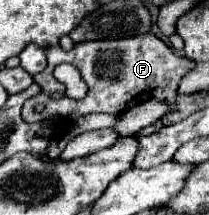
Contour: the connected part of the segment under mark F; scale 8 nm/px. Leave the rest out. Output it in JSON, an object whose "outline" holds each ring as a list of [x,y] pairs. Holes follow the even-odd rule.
{"outline":[[[153,32],[141,34],[141,36],[131,36],[131,38],[119,38],[119,40],[95,40],[95,42],[81,42],[75,44],[71,50],[63,50],[59,44],[49,46],[49,64],[47,68],[33,76],[35,84],[41,86],[41,94],[51,96],[53,92],[65,92],[65,86],[53,78],[53,68],[61,62],[69,62],[75,68],[79,68],[83,80],[89,84],[89,92],[83,100],[71,100],[71,98],[61,98],[61,100],[51,100],[51,98],[29,98],[23,104],[21,118],[25,122],[41,122],[51,116],[69,116],[69,120],[91,114],[91,112],[107,112],[107,114],[121,114],[127,108],[159,98],[167,100],[171,104],[169,112],[177,110],[175,104],[175,92],[177,92],[177,82],[193,68],[193,62],[189,58],[179,56],[175,50],[171,50],[161,38],[157,38]],[[43,102],[45,110],[41,114],[35,112],[35,104]]]}

